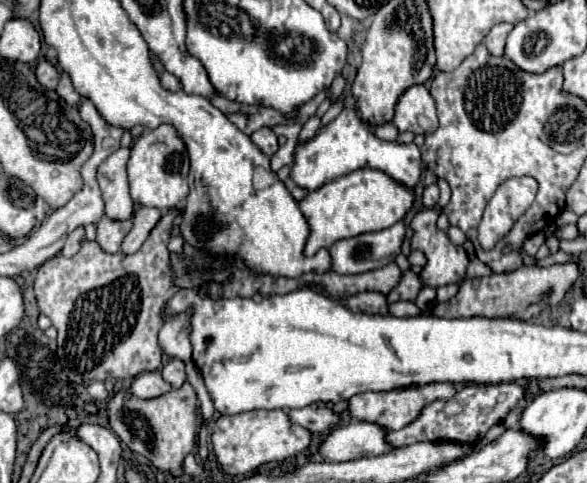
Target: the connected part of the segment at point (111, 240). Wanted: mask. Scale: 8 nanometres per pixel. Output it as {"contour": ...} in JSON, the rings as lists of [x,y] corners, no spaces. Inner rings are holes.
{"contour":[[[106,216],[98,222],[98,232],[96,232],[96,242],[100,244],[100,248],[108,254],[116,254],[120,252],[120,244],[124,240],[124,236],[130,232],[132,228],[132,220],[124,220],[124,222],[114,222],[114,220],[106,220]]]}

